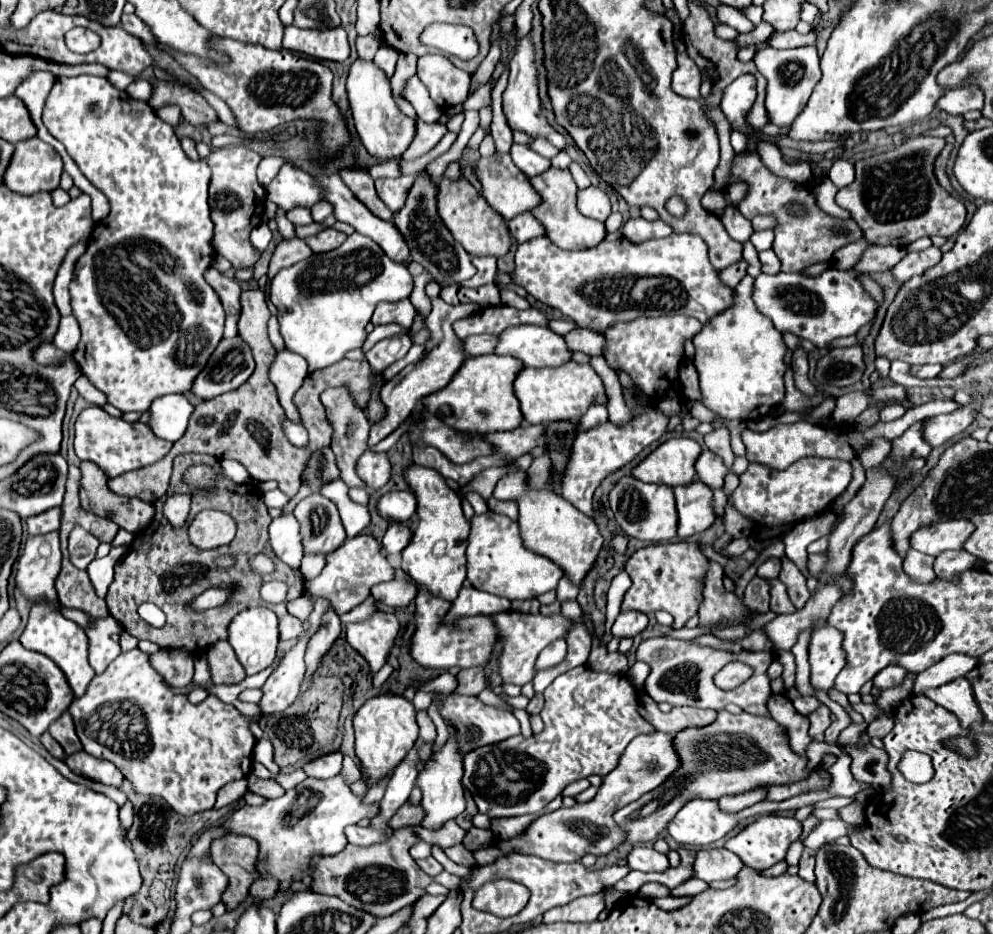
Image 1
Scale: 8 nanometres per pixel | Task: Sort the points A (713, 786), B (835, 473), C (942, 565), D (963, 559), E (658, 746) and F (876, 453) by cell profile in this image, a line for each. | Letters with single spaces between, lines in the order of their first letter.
A
B
C D
E
F

